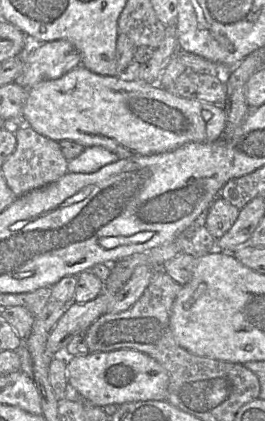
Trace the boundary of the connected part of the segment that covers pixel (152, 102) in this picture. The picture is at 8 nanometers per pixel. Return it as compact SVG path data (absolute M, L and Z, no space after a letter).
M80 65L58 79L42 81L29 88L21 122L57 142L71 140L84 148L101 146L125 159L169 152L191 142L214 142L224 133L226 113L220 104L179 97L158 84L98 75Z

